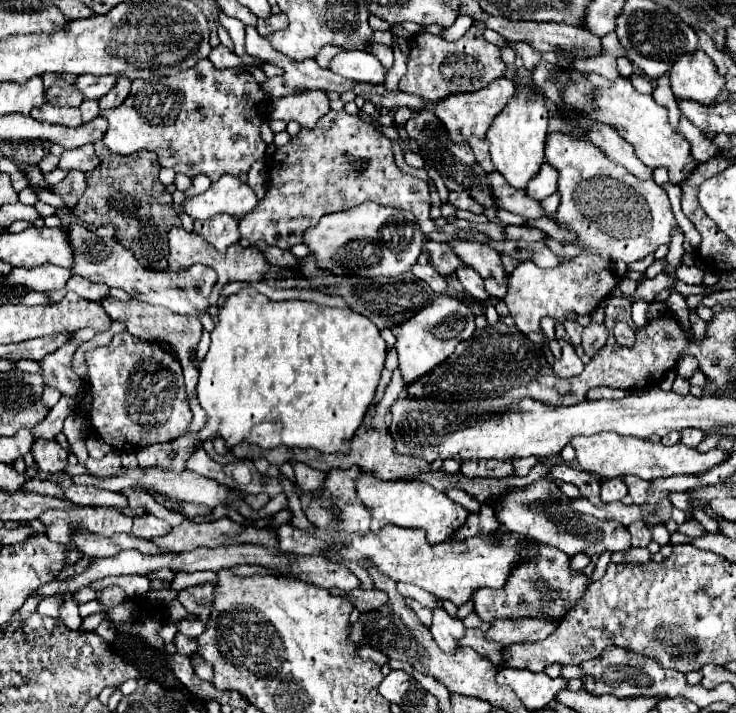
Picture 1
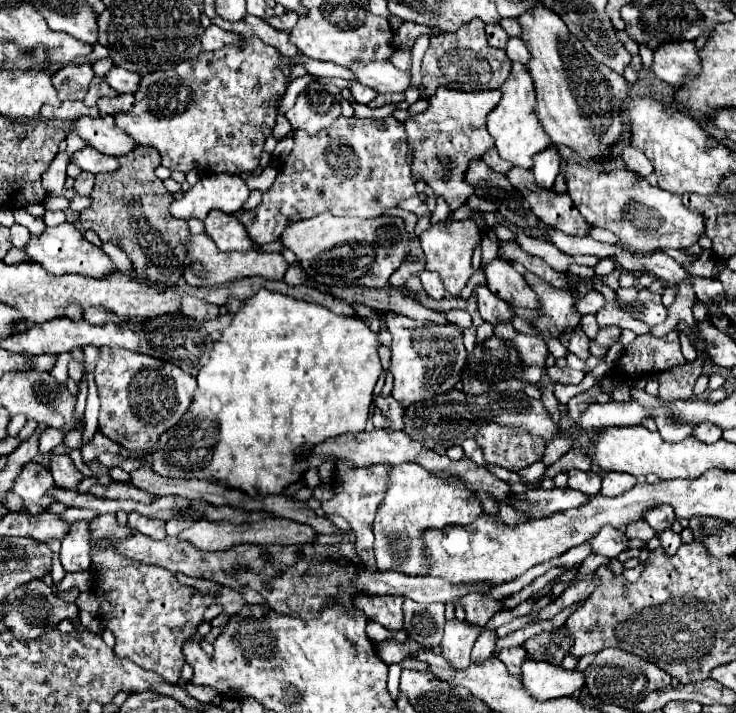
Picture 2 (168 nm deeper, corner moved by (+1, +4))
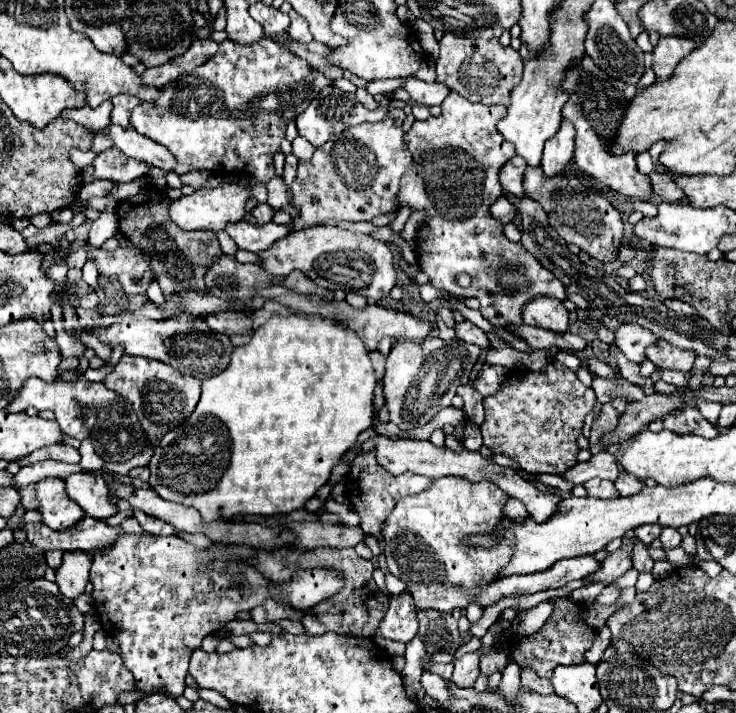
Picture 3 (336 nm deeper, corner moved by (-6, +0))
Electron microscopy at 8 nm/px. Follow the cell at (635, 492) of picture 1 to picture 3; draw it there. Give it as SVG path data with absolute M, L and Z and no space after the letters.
M664 526L664 528L662 528L662 534L660 534L660 540L662 540L662 544L664 544L664 550L670 550L670 548L680 546L682 536L678 534L676 528L672 528L672 526Z

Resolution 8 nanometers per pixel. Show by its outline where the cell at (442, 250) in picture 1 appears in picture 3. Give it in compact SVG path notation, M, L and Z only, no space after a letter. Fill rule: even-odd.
M450 92L448 98L442 102L440 116L436 118L430 116L424 122L416 120L412 128L406 132L406 142L414 158L414 168L408 170L408 174L404 174L404 182L400 188L402 206L426 210L426 220L420 226L416 240L420 270L426 272L430 284L440 290L446 290L454 296L478 298L482 316L494 326L504 326L508 322L522 322L520 302L524 302L524 298L528 300L534 298L536 294L552 296L558 300L566 298L564 284L550 270L540 266L540 262L536 262L536 258L532 258L532 254L528 254L528 250L524 250L520 242L518 244L510 242L502 234L500 222L496 222L494 218L486 218L490 216L488 214L490 202L496 202L496 198L502 194L502 186L498 182L498 170L500 166L504 166L504 162L508 162L516 154L514 146L508 144L502 138L502 134L496 130L496 122L504 118L504 114L506 106L486 106L480 102L470 102L464 96ZM460 272L466 272L472 278L468 288L458 286L456 276ZM520 288L524 288L526 294L502 294L502 292L518 292Z

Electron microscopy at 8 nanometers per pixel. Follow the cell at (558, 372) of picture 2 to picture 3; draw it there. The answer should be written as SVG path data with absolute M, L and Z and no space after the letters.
M558 362L548 364L544 372L512 374L498 394L484 398L486 416L480 426L484 446L492 454L512 458L530 474L562 474L576 464L576 438L582 434L584 418L594 404L594 390L584 386L576 372Z

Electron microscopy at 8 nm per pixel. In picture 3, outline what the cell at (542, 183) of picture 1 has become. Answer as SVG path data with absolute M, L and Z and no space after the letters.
M562 122L556 136L552 136L544 146L542 170L546 176L560 174L574 154L574 130L570 122Z

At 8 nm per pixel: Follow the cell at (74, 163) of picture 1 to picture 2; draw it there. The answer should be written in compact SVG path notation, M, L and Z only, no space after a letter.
M91 146L75 152L73 156L73 162L85 170L85 172L91 172L91 174L99 174L99 172L113 172L117 170L119 162L115 156L107 156L107 154L101 154L99 150L93 150Z

